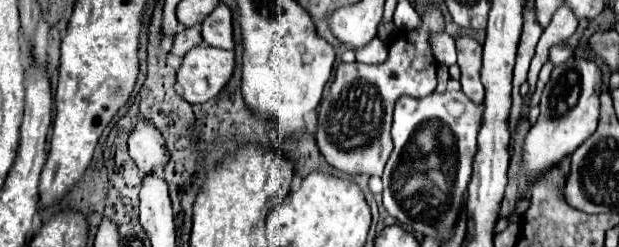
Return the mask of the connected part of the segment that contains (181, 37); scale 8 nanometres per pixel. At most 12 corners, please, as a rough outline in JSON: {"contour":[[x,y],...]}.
{"contour":[[181,28],[175,34],[171,54],[185,56],[201,46],[197,28]]}

